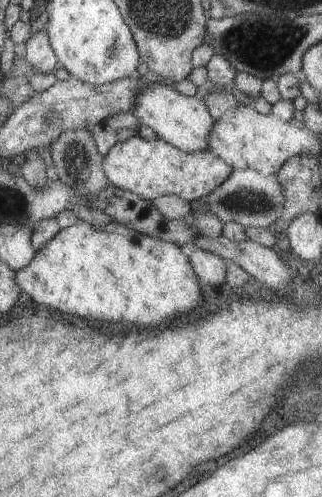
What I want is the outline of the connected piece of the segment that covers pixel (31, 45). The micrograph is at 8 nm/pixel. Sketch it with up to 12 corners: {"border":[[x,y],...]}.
{"border":[[46,29],[26,42],[25,56],[45,75],[57,66]]}

